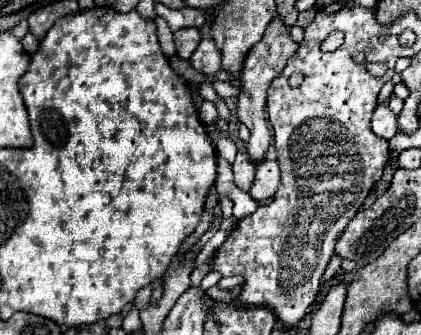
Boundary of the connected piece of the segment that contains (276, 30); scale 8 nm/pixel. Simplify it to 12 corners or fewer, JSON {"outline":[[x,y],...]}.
{"outline":[[276,16],[250,50],[240,76],[238,118],[254,164],[264,160],[270,130],[268,86],[298,50]]}

